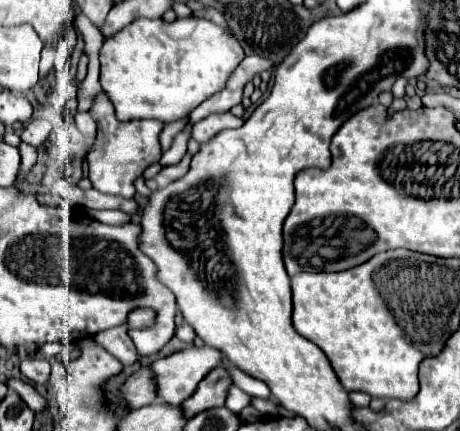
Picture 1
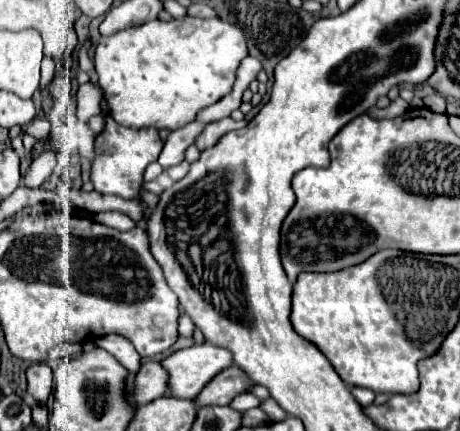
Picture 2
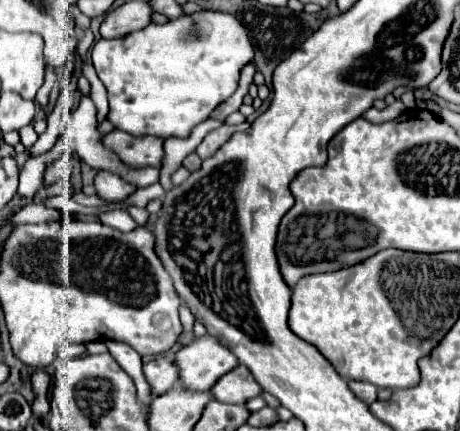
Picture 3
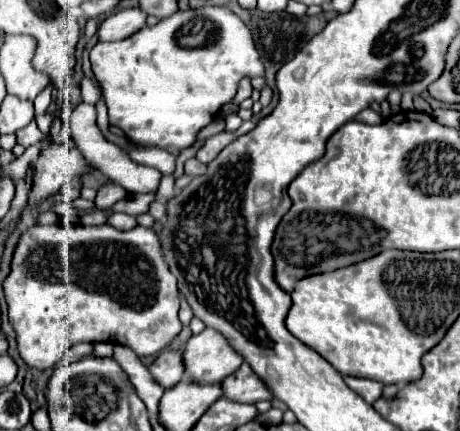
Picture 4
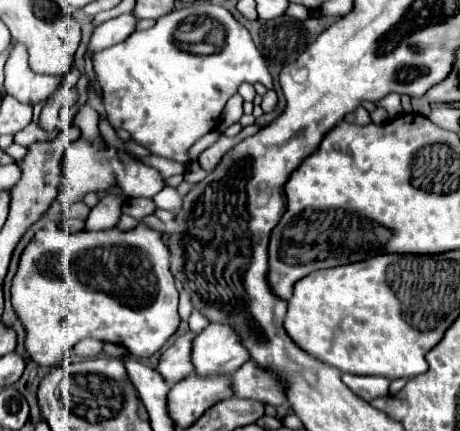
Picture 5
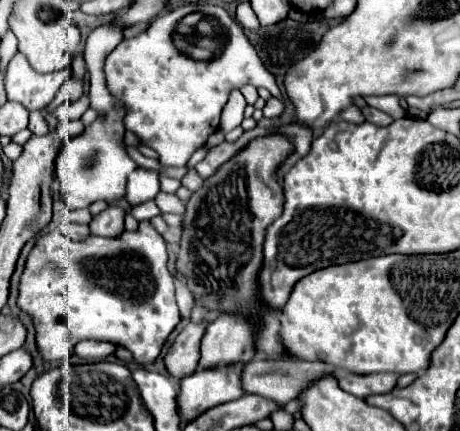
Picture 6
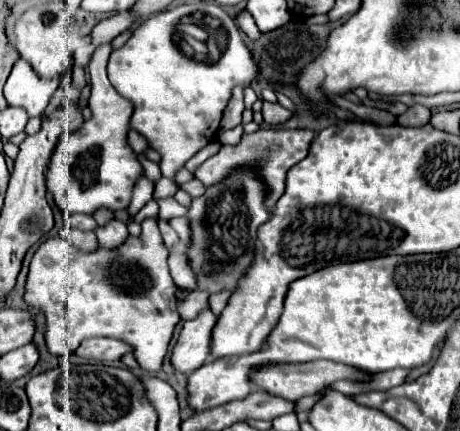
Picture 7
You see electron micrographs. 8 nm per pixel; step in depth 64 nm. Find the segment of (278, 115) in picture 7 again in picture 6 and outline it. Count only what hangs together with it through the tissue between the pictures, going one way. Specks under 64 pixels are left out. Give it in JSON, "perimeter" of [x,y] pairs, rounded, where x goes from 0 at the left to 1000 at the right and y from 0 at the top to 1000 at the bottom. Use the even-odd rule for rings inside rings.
{"perimeter":[[[591,223],[591,227],[578,237],[578,246],[574,246],[574,269],[578,269],[578,274],[596,274],[596,269],[613,265],[613,255],[617,255],[617,241],[613,241],[604,227]]]}

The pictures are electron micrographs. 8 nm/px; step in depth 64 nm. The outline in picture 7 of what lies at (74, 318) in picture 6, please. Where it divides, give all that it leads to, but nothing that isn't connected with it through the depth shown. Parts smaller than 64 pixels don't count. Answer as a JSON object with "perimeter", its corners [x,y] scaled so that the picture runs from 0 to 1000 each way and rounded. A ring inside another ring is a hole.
{"perimeter":[[[322,506],[309,515],[304,548],[278,548],[274,561],[252,575],[213,571],[209,580],[187,585],[161,575],[135,548],[96,557],[65,603],[52,701],[96,729],[96,794],[113,826],[148,826],[174,803],[178,789],[222,780],[274,794],[287,807],[304,854],[317,863],[339,863],[361,826],[361,803],[374,784],[374,766],[391,747],[378,677],[383,659],[365,631],[365,580],[343,538],[339,506]]]}

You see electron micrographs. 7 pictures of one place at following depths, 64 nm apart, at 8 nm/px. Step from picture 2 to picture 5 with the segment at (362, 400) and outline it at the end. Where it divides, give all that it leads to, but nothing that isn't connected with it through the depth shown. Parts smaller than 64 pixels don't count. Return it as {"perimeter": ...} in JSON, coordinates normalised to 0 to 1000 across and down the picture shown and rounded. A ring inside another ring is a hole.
{"perimeter":[[[743,872],[743,882],[757,891],[757,900],[774,914],[783,914],[783,923],[791,923],[796,933],[809,933],[822,919],[843,914],[843,882],[826,877],[826,872]]]}

